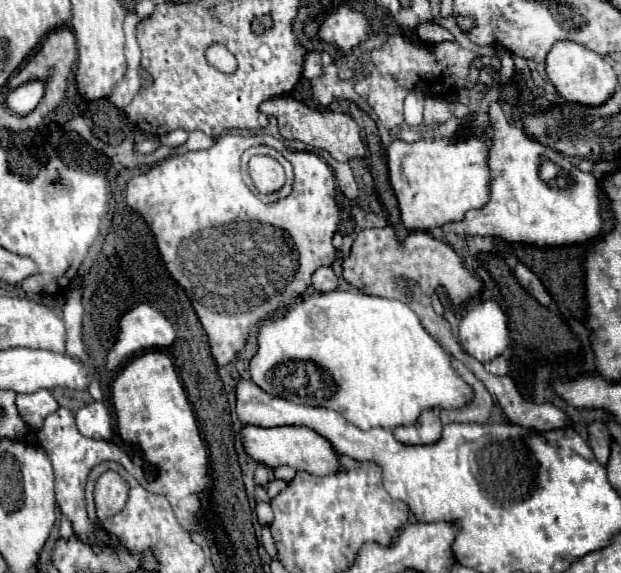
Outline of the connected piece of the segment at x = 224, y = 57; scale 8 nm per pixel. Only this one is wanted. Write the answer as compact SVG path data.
M213 43L207 47L205 57L209 61L209 65L213 65L215 69L223 71L223 73L235 73L237 71L237 59L233 57L233 53L221 45L221 43Z

